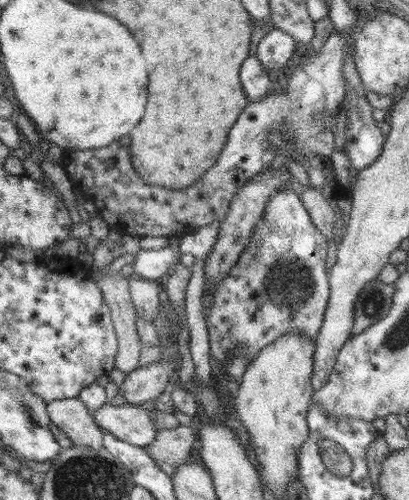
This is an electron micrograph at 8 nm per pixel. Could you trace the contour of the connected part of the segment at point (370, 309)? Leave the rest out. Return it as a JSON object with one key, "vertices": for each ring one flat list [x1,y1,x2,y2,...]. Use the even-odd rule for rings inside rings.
{"vertices":[[378,279,369,281,364,286,353,307,354,329,351,336,359,335,386,317,391,306,393,291,393,286,388,287]]}

